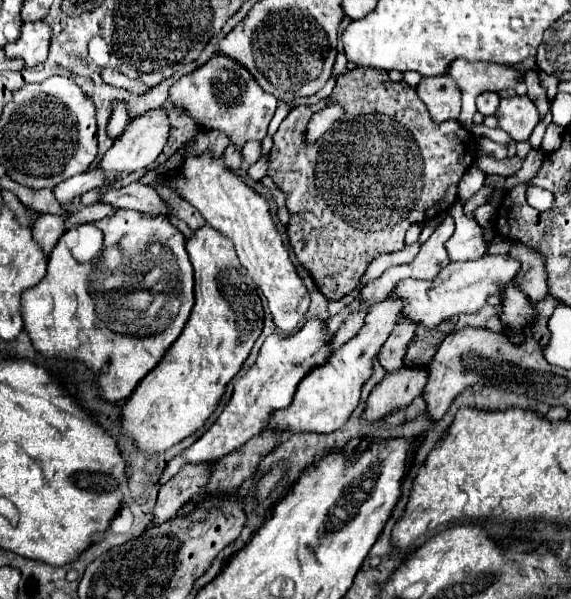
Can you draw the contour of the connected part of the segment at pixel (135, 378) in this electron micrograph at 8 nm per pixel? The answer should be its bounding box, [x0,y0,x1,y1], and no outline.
[20,218,194,404]

